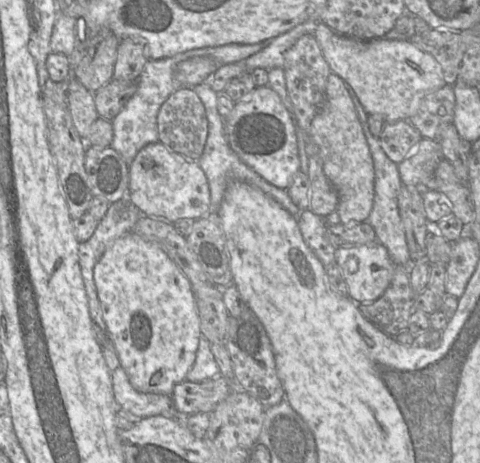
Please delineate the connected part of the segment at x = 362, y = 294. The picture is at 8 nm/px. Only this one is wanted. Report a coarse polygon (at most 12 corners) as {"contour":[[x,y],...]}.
{"contour":[[378,241],[337,247],[348,297],[369,303],[385,292],[395,264]]}

